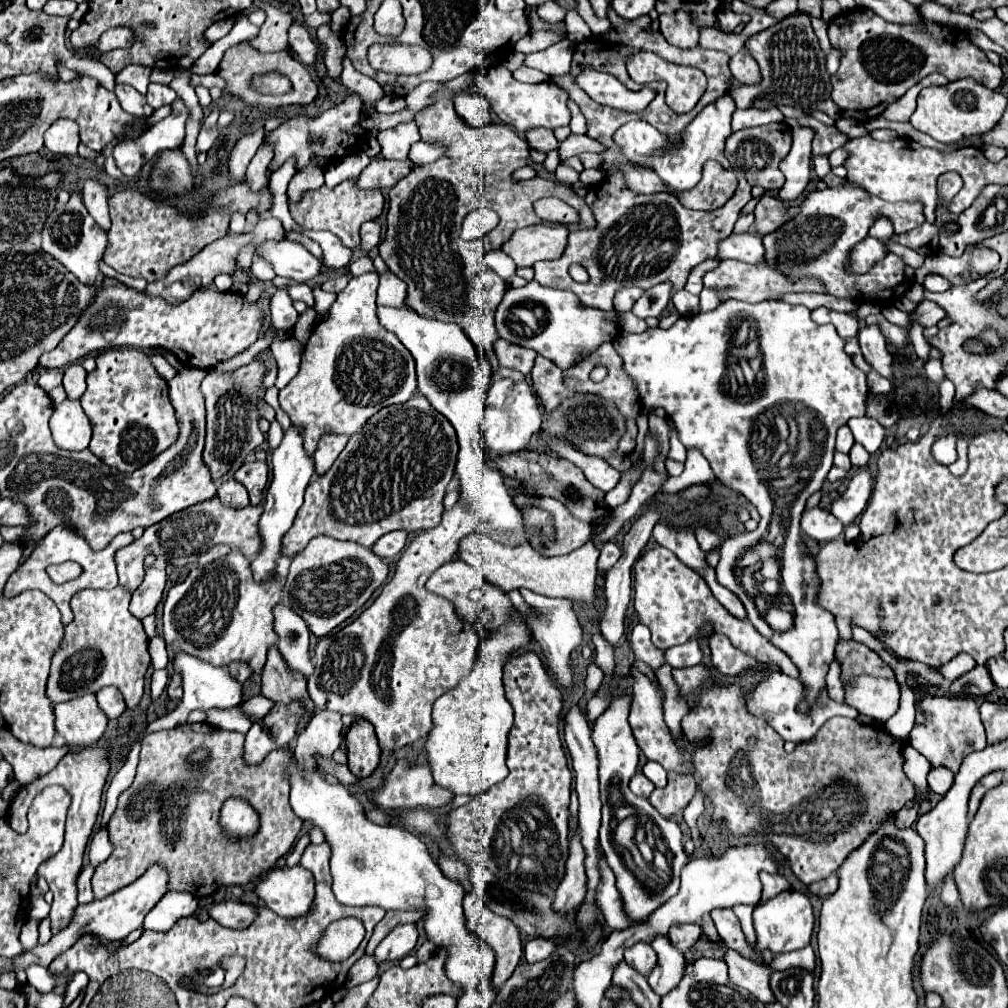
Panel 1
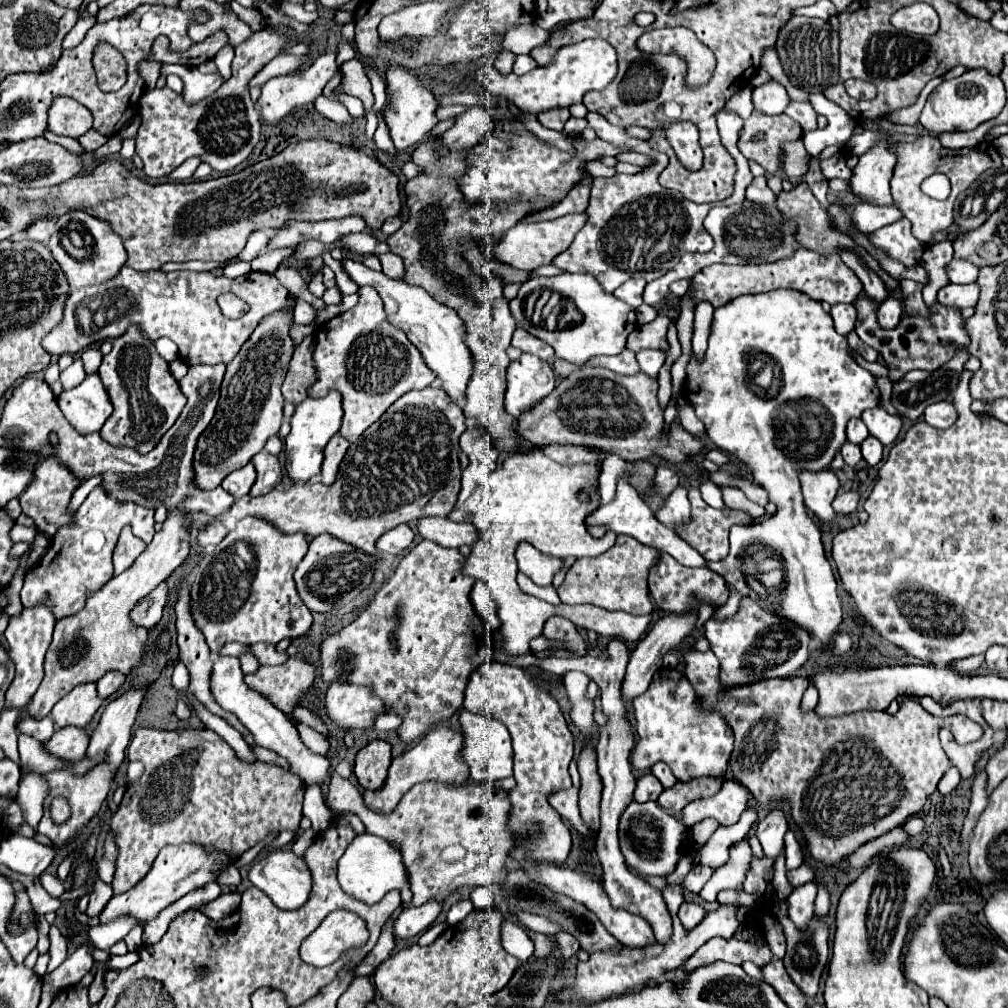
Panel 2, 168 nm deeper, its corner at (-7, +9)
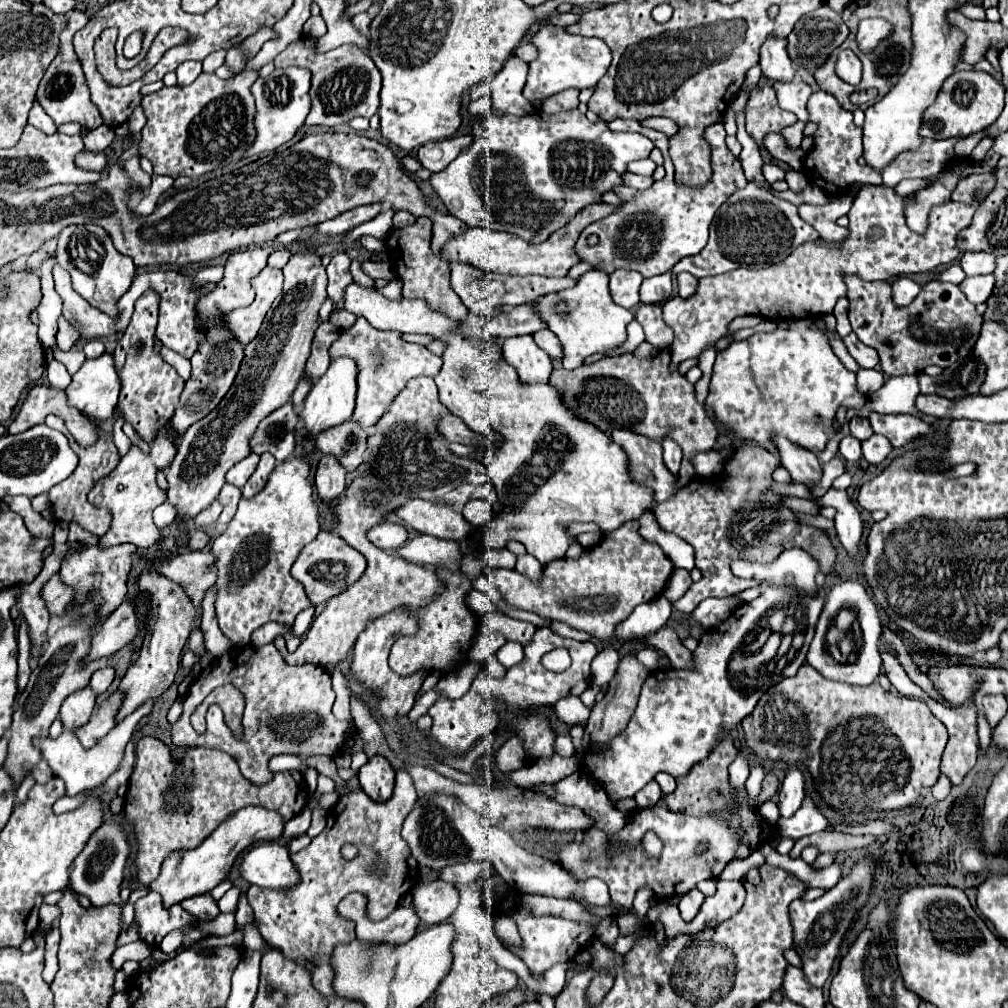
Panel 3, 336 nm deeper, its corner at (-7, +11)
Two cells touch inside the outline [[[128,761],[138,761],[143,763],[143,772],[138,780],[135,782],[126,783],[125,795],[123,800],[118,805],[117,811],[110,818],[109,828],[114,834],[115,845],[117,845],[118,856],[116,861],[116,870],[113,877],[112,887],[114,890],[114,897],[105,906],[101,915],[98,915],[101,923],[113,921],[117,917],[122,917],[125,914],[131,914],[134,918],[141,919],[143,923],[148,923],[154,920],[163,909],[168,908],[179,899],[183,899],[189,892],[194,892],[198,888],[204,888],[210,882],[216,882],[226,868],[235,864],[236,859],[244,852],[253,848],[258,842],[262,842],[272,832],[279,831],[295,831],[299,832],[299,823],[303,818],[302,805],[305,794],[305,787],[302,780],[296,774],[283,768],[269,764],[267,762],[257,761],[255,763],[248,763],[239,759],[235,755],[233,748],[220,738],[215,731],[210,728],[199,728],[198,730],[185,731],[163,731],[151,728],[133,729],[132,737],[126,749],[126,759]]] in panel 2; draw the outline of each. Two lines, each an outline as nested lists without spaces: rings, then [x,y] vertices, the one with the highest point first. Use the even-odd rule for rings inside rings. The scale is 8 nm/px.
[[[138,728],[133,729],[132,737],[130,738],[129,745],[126,749],[126,759],[128,761],[138,761],[143,763],[143,772],[138,780],[135,782],[126,783],[125,795],[123,800],[118,805],[117,811],[110,818],[109,828],[114,834],[115,845],[117,845],[118,856],[116,861],[116,870],[113,877],[112,887],[114,895],[119,893],[128,892],[133,886],[136,886],[140,880],[143,880],[151,870],[151,865],[157,859],[160,850],[167,845],[178,845],[183,843],[201,843],[204,848],[208,850],[219,850],[228,852],[228,854],[234,855],[238,858],[244,852],[253,848],[258,842],[262,842],[272,832],[279,831],[295,831],[299,832],[299,823],[303,818],[302,805],[305,794],[305,787],[302,784],[302,780],[296,774],[290,773],[290,771],[284,770],[283,768],[269,764],[267,762],[257,761],[255,763],[248,763],[244,760],[239,759],[235,755],[233,748],[220,738],[215,731],[210,728],[199,728],[198,730],[185,730],[185,731],[163,731],[155,730],[151,728]]]
[[[183,843],[167,845],[160,850],[157,859],[151,865],[148,874],[125,893],[114,895],[105,906],[101,915],[101,923],[113,921],[117,917],[131,914],[134,918],[141,919],[143,923],[154,920],[163,909],[168,908],[179,899],[183,899],[189,892],[204,888],[210,882],[216,882],[226,868],[235,864],[236,857],[225,851],[208,850],[201,843]]]

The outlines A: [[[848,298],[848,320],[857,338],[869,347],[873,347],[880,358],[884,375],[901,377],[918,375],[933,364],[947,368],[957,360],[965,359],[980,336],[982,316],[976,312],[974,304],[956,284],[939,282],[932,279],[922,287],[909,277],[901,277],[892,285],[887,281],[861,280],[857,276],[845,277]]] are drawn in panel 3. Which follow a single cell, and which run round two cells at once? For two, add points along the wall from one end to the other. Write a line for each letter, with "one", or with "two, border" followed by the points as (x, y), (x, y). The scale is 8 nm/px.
A: two, border (891, 285), (891, 300), (898, 306), (908, 304), (922, 287)

